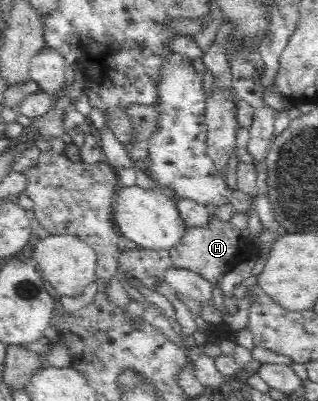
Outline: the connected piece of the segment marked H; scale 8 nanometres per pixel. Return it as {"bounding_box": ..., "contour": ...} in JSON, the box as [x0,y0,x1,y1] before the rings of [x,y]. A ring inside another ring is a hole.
{"bounding_box":[169,210,254,285],"contour":[[[212,210],[210,228],[188,228],[182,240],[169,250],[174,268],[190,269],[206,277],[213,285],[222,282],[230,267],[253,256],[254,239],[252,231],[238,231],[232,228],[230,221],[222,221]]]}

